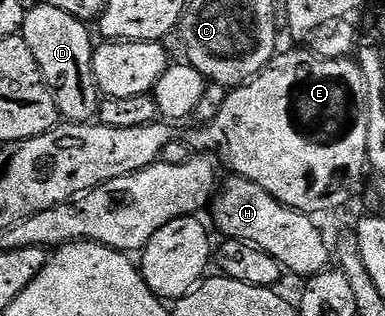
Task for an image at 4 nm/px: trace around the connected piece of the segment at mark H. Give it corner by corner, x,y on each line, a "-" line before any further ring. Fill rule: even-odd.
230,177
221,184
220,190
212,200
214,223
226,239
239,239
264,249
287,272
301,277
318,275
327,270
332,263
332,247
326,243
319,227
305,212
292,210
282,202
276,201
260,185
247,179
-
331,259
331,263
330,263

